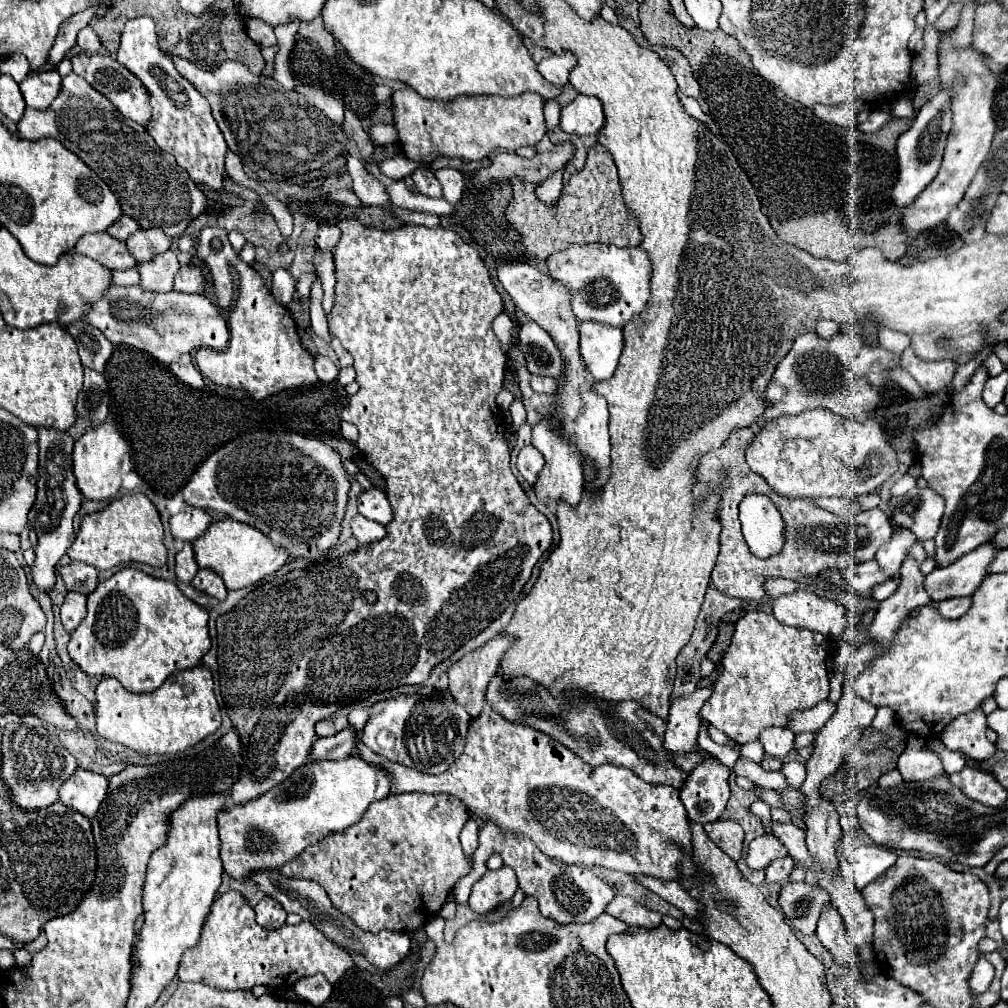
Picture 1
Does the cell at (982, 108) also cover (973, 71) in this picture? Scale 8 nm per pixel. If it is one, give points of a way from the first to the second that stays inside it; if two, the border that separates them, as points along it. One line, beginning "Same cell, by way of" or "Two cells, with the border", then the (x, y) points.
Same cell, by way of (978, 90)

